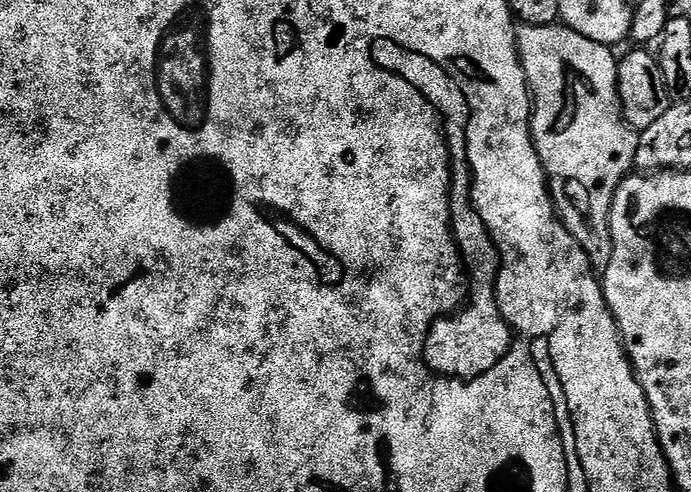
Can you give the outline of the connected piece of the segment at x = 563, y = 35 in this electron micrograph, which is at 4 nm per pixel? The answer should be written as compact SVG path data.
M560 22L542 26L525 24L517 31L516 43L528 79L528 91L532 93L532 141L548 177L552 203L566 230L570 230L578 246L582 246L592 261L593 269L603 270L612 253L612 239L608 233L610 206L618 186L633 171L640 145L637 129L624 121L620 109L616 85L617 53L612 53L615 51L609 45L594 42Z

